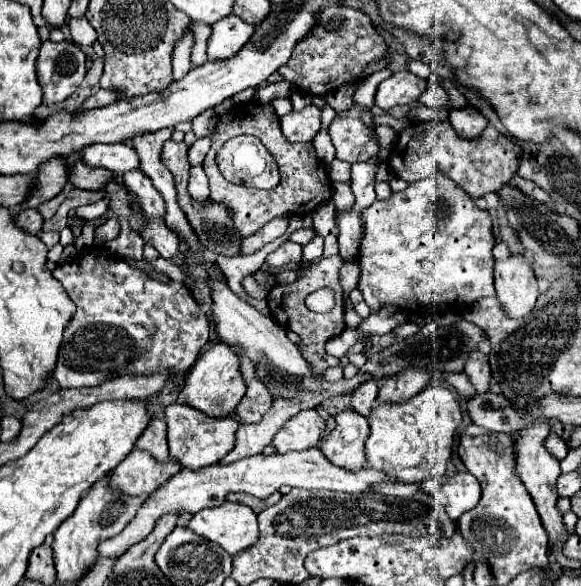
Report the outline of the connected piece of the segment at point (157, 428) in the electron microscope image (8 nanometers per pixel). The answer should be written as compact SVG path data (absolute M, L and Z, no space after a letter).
M151 416L149 426L143 430L143 434L137 438L135 448L139 450L147 450L155 460L169 460L169 452L167 452L167 426L165 420L159 416Z

